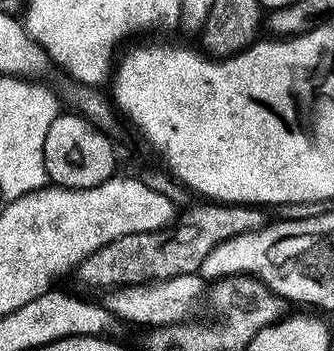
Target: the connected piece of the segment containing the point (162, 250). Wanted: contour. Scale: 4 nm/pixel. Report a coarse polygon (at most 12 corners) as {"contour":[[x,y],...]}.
{"contour":[[261,206],[187,209],[168,230],[107,242],[75,268],[112,290],[191,276],[267,223]]}

